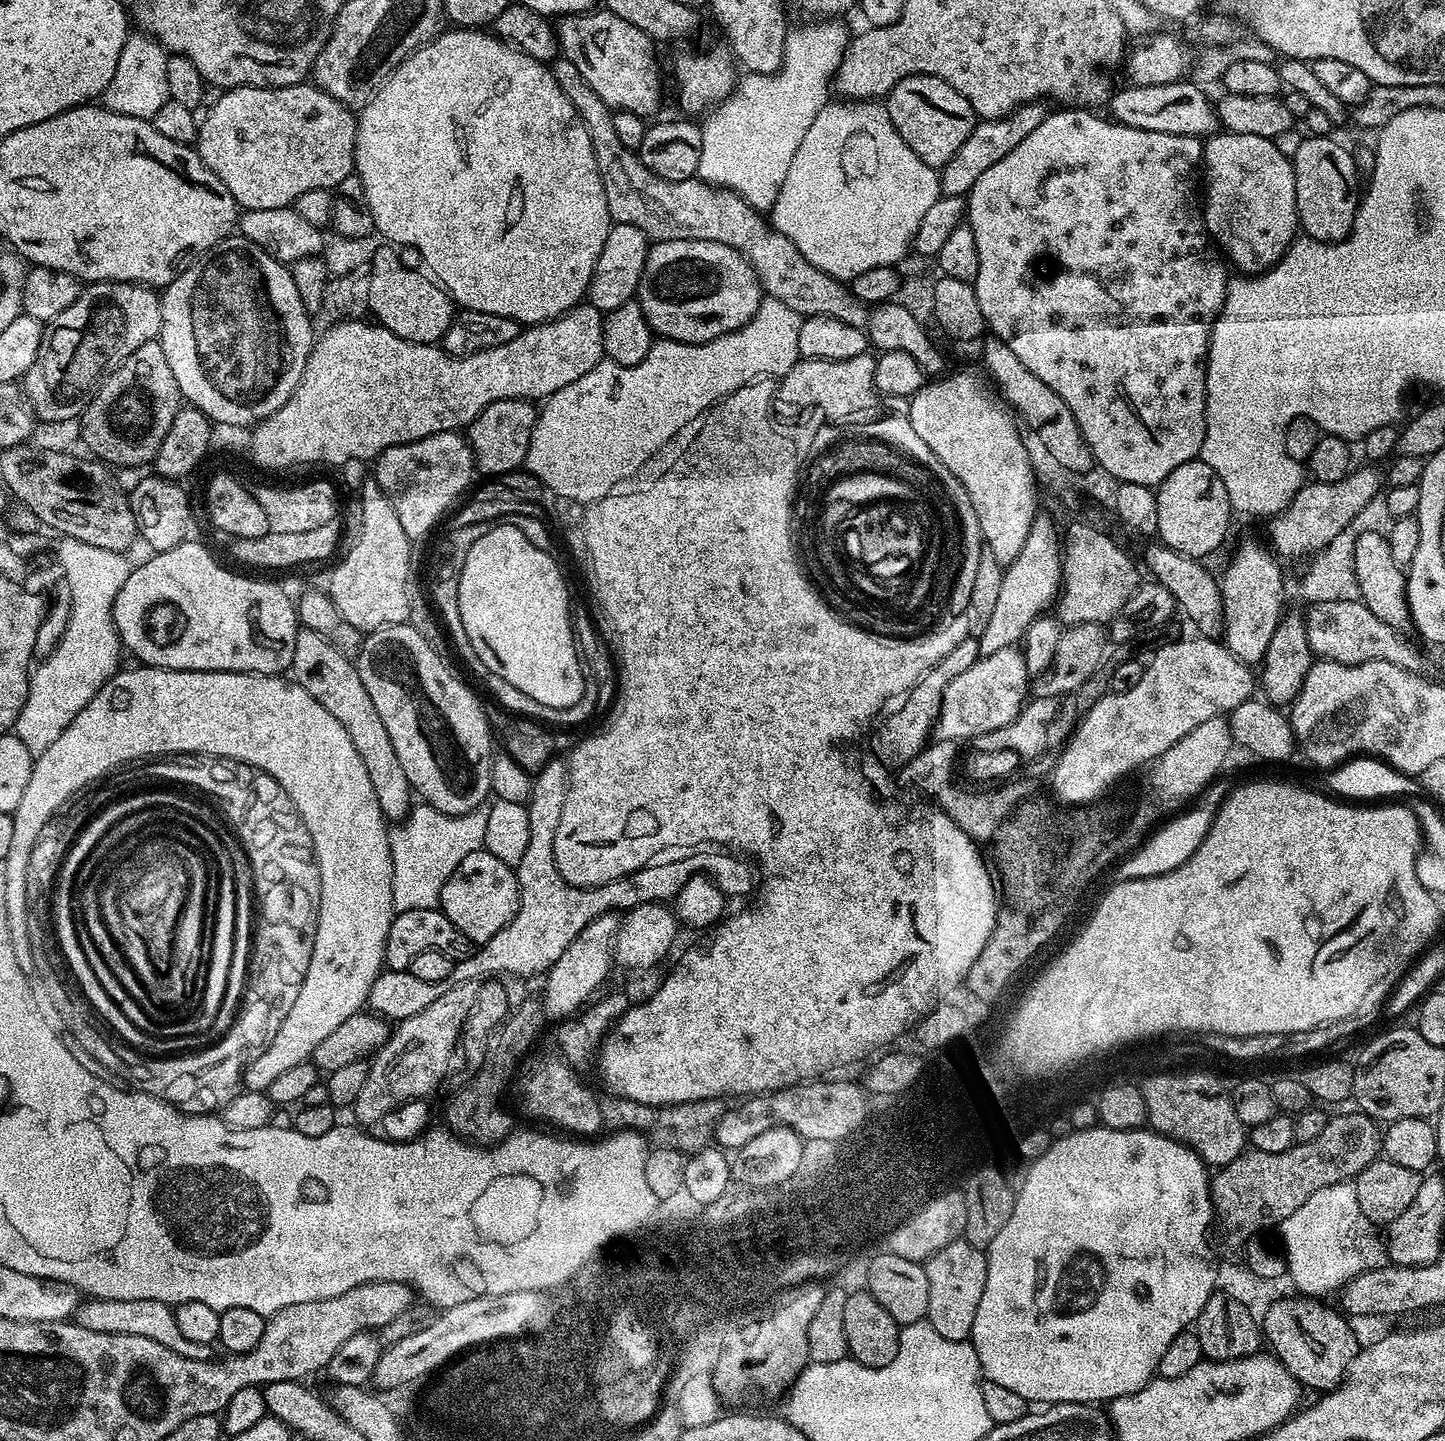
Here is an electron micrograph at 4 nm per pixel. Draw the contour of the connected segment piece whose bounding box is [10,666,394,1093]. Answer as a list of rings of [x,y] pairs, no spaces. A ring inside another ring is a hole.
[[[141,666],[133,673],[117,671],[112,679],[90,698],[90,702],[58,734],[58,739],[51,746],[46,746],[46,750],[39,753],[32,761],[30,770],[30,783],[26,785],[26,791],[18,802],[16,809],[11,812],[14,818],[14,835],[12,845],[20,848],[20,856],[34,856],[35,844],[39,842],[42,828],[47,825],[59,812],[60,807],[71,798],[75,792],[83,790],[87,784],[95,782],[99,776],[107,774],[111,768],[116,768],[119,764],[124,764],[127,760],[144,760],[149,758],[168,758],[173,754],[199,754],[209,758],[223,758],[225,760],[241,760],[244,764],[249,764],[255,768],[261,768],[266,774],[270,774],[286,790],[286,794],[294,802],[296,812],[302,818],[306,830],[312,835],[312,851],[316,858],[316,866],[320,869],[320,898],[318,901],[318,915],[316,918],[316,937],[312,939],[312,957],[310,966],[304,975],[302,990],[298,990],[298,998],[294,1006],[290,1006],[290,1014],[286,1014],[282,1026],[278,1026],[278,1034],[254,1058],[248,1063],[246,1069],[246,1088],[250,1092],[267,1093],[268,1087],[285,1070],[291,1070],[293,1066],[298,1066],[311,1061],[312,1051],[322,1042],[322,1038],[328,1037],[337,1026],[342,1026],[346,1018],[350,1018],[355,1012],[361,1011],[368,1003],[370,986],[380,977],[382,969],[385,967],[384,951],[386,950],[386,934],[390,934],[390,926],[394,909],[392,907],[392,859],[390,858],[390,846],[388,845],[389,825],[386,823],[382,810],[378,806],[378,798],[374,798],[374,786],[370,786],[370,777],[366,774],[366,766],[362,766],[362,758],[358,758],[358,750],[354,750],[354,742],[350,742],[350,734],[342,730],[338,718],[334,718],[319,704],[302,685],[293,682],[288,678],[274,676],[257,676],[255,672],[171,672],[168,668],[150,668]]]

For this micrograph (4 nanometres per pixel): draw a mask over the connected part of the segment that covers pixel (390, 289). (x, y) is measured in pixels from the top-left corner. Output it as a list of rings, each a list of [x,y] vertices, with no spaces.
[[[388,246],[377,247],[370,261],[369,306],[375,323],[379,324],[381,328],[390,330],[398,338],[406,338],[410,342],[436,344],[443,341],[446,330],[452,324],[454,315],[452,297],[447,292],[438,294],[438,290],[434,290],[434,285],[437,281],[430,278],[430,286],[422,288],[422,294],[428,294],[428,296],[434,294],[436,298],[430,298],[430,300],[406,300],[406,298],[410,298],[408,288],[414,286],[414,282],[418,282],[418,280],[406,280],[408,276],[404,276],[404,271],[408,267],[401,262],[399,251],[393,250],[391,247],[388,247],[389,249],[384,247]]]

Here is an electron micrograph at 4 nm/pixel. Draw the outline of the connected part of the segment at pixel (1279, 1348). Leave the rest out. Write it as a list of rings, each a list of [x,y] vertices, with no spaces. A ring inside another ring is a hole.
[[[1292,1294],[1289,1300],[1276,1300],[1264,1312],[1262,1316],[1262,1336],[1270,1347],[1271,1355],[1286,1366],[1286,1370],[1305,1389],[1320,1388],[1319,1390],[1331,1390],[1344,1379],[1350,1362],[1354,1362],[1358,1351],[1356,1344],[1356,1332],[1351,1328],[1349,1321],[1339,1311],[1327,1308],[1319,1299],[1305,1298],[1300,1294]]]

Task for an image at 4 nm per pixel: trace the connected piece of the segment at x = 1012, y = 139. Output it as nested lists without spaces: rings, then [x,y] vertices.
[[[1033,102],[1020,105],[1009,116],[997,120],[980,120],[970,138],[966,138],[966,142],[958,146],[958,154],[954,154],[954,158],[950,158],[950,162],[939,169],[941,193],[945,196],[967,197],[974,182],[978,182],[978,178],[982,178],[982,174],[986,174],[986,170],[990,170],[994,162],[1002,162],[1002,158],[1006,158],[1006,154],[1010,154],[1010,150],[1014,150],[1014,146],[1018,146],[1018,142],[1022,142],[1026,134],[1031,134],[1043,122],[1049,111],[1047,103]]]

